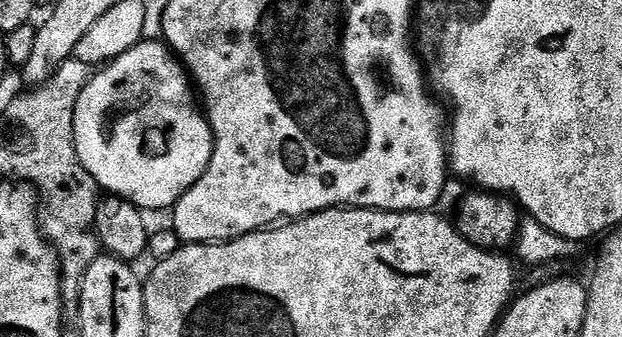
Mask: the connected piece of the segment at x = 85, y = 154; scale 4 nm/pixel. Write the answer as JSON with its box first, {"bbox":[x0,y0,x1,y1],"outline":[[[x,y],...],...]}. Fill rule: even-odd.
{"bbox":[74,39,212,211],"outline":[[[144,39],[120,57],[107,62],[93,76],[92,82],[84,88],[74,111],[74,143],[76,144],[78,159],[82,163],[82,167],[86,167],[86,171],[96,181],[96,184],[100,186],[101,190],[117,197],[124,197],[127,201],[133,201],[139,209],[145,211],[151,211],[151,209],[171,210],[178,198],[187,189],[194,187],[194,183],[198,183],[198,179],[202,179],[202,175],[212,158],[212,128],[208,125],[208,119],[204,116],[199,104],[188,105],[192,101],[192,93],[194,97],[194,85],[190,80],[190,74],[180,64],[176,54],[168,48],[167,44],[157,41]]]}

